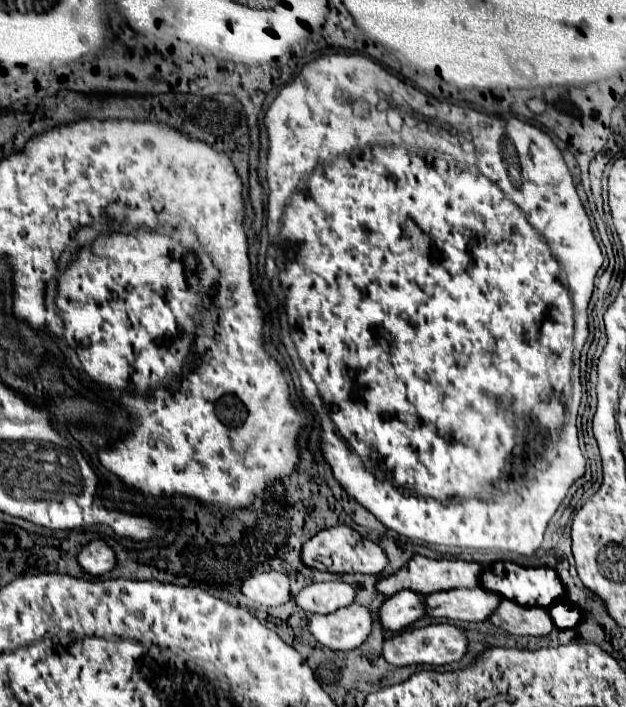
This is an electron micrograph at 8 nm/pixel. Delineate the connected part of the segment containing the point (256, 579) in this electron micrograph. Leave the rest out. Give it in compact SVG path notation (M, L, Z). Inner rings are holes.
M261 573L261 575L253 575L249 579L245 579L241 591L253 599L255 603L261 605L283 605L291 599L291 585L289 585L289 577L285 573Z

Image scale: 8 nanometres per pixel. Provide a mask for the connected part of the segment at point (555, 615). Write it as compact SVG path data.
M557 601L549 609L549 613L551 613L555 627L559 629L573 629L575 625L579 625L579 621L583 621L583 611L569 601Z

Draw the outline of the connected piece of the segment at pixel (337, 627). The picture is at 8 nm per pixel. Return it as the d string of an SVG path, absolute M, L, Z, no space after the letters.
M353 603L329 615L313 615L309 629L319 643L337 651L351 651L367 641L373 621L373 613L365 605Z

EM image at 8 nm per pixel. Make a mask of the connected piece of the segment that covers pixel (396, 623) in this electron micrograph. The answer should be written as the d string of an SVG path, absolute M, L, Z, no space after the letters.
M399 591L393 597L389 597L381 607L381 623L389 631L401 631L403 627L409 627L417 619L425 617L423 609L423 595L419 593L405 593Z

